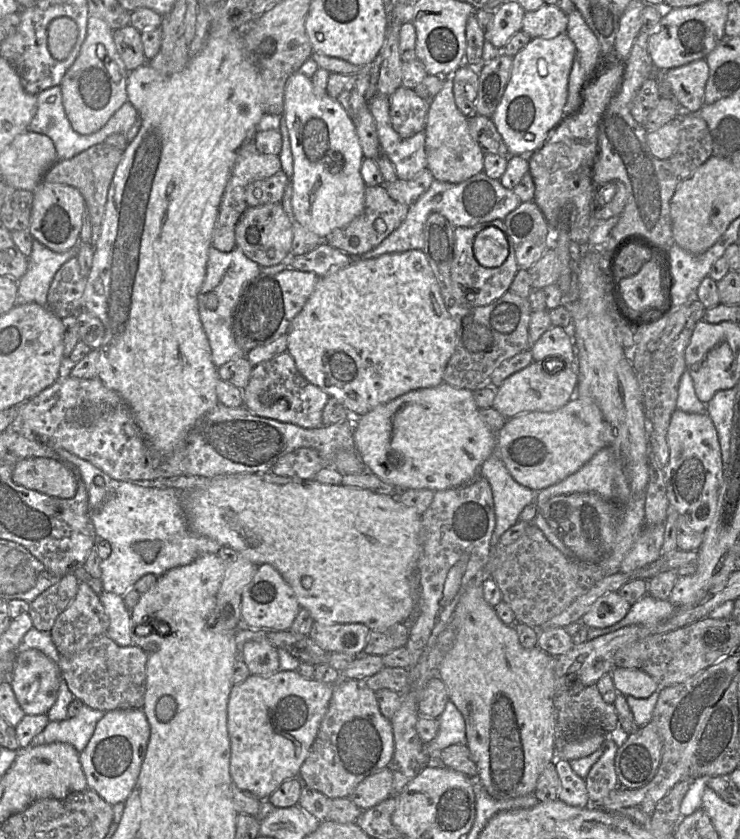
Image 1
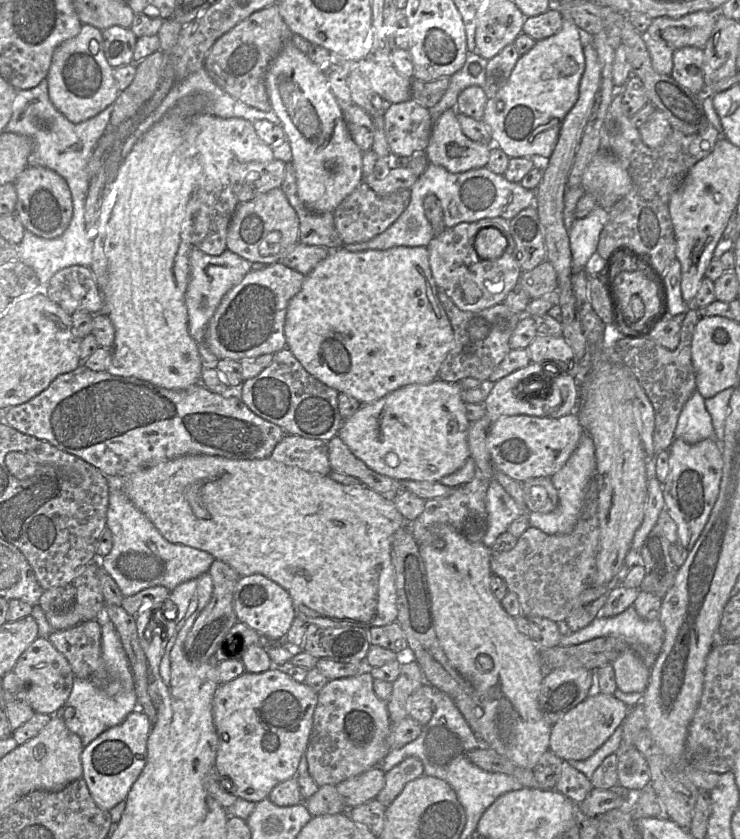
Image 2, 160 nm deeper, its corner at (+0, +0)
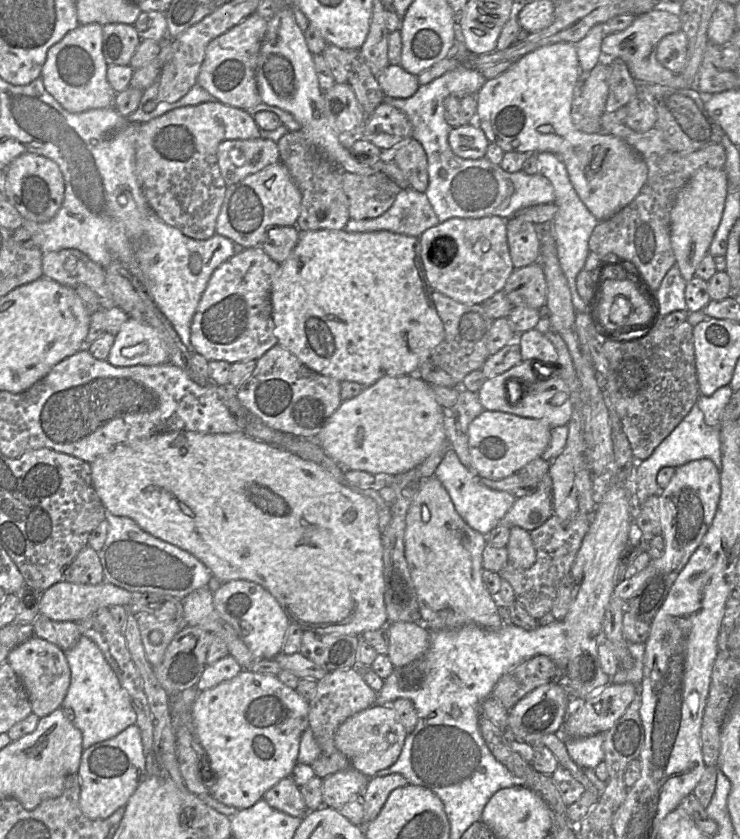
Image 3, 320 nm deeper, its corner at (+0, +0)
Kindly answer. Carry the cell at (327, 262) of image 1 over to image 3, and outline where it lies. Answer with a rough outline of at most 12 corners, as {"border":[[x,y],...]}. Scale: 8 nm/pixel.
{"border":[[270,228],[261,244],[278,264],[292,253],[300,230]]}

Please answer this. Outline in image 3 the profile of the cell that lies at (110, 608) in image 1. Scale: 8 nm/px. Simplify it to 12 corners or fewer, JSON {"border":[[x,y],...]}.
{"border":[[88,637],[64,651],[82,747],[136,723],[128,692]]}

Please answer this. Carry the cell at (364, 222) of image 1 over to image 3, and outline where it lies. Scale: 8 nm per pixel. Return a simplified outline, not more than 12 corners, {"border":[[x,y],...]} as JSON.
{"border":[[343,171],[353,220],[385,213],[402,190],[383,172]]}

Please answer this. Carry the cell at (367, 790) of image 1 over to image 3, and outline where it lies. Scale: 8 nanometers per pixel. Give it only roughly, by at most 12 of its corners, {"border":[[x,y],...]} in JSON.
{"border":[[354,767],[322,779],[323,806],[339,810],[369,778]]}

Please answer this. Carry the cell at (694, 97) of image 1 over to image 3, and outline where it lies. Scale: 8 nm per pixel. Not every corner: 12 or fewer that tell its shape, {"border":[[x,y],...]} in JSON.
{"border":[[681,30],[659,41],[656,57],[680,74],[685,64],[687,36]]}

